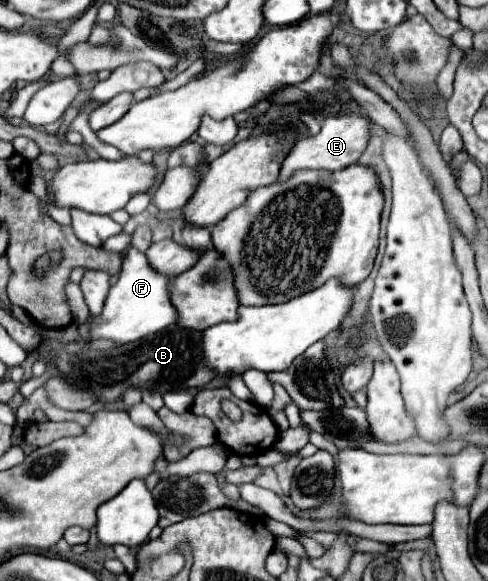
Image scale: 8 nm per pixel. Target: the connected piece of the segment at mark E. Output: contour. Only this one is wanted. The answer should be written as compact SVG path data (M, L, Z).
M330 115L322 121L322 131L314 137L302 137L282 163L278 181L286 181L298 169L326 169L338 171L360 159L370 141L370 119L358 115Z

